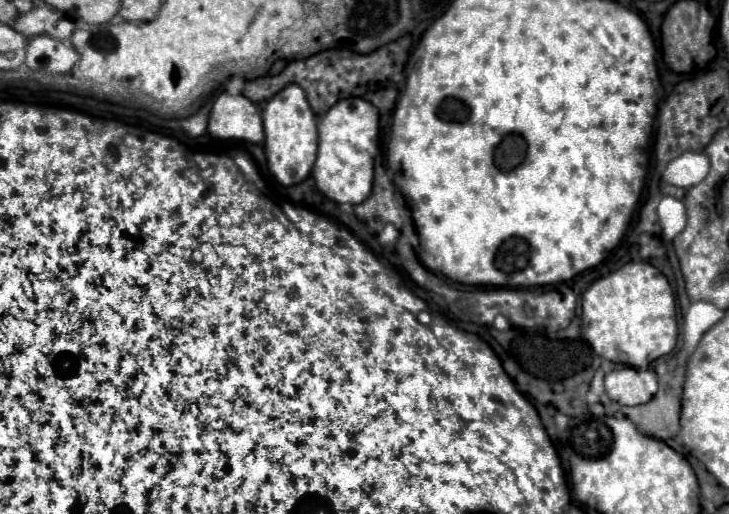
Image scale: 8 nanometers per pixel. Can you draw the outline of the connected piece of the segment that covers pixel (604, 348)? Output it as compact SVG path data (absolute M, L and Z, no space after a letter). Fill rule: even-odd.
M628 262L620 270L596 280L582 296L582 330L594 352L616 364L646 370L656 358L670 354L678 340L676 302L666 276L648 262Z

